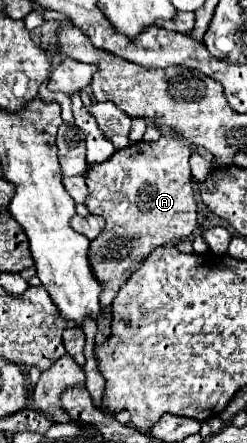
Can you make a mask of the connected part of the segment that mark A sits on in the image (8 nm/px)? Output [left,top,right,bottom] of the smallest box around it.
[84,134,196,308]

